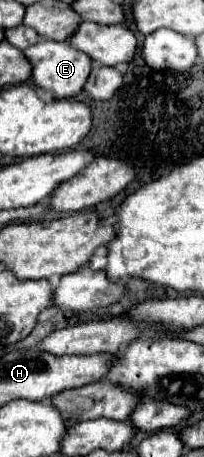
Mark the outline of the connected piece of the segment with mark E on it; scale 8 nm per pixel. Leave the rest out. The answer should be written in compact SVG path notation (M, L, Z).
M38 40L34 46L24 50L24 56L32 64L32 84L42 90L50 90L54 98L72 98L82 92L82 86L90 74L90 58L76 48L70 48L66 42L52 42L52 40Z

